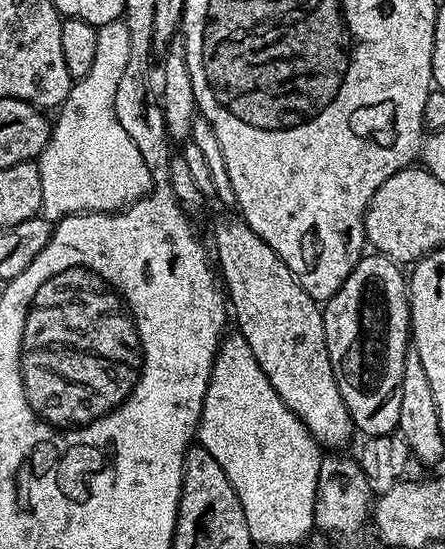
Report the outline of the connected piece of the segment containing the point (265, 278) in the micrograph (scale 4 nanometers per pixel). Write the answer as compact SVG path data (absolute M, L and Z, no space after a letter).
M223 214L225 215L215 223L215 251L219 254L217 267L221 272L221 283L233 312L234 322L235 319L239 322L238 334L243 335L245 341L249 341L249 349L253 349L257 365L261 365L263 375L269 377L271 390L277 393L281 401L285 401L288 412L307 426L309 433L319 442L320 448L346 448L343 446L353 436L353 424L349 409L341 397L341 389L337 389L333 365L329 361L320 304L315 298L309 297L309 293L305 293L285 261L281 261L281 257L277 257L277 253L273 253L273 249L269 249L269 245L265 245L261 237L257 237L250 225L234 214Z

